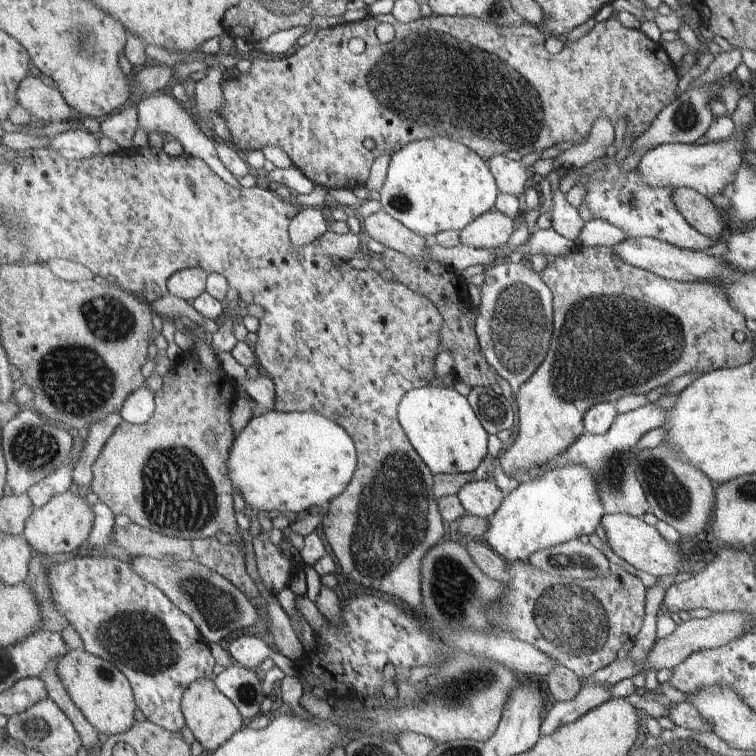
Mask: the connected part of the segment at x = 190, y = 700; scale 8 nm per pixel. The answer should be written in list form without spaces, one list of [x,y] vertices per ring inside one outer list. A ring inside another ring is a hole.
[[[215,678],[211,680],[197,680],[188,691],[185,692],[182,700],[186,726],[191,730],[195,739],[201,744],[204,750],[217,751],[231,736],[234,736],[241,726],[244,717],[239,712],[239,708],[233,704],[233,700],[228,698],[217,688]]]

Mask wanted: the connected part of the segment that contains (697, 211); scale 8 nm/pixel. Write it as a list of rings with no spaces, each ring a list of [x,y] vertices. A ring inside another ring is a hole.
[[[678,187],[673,192],[673,202],[677,204],[679,212],[687,218],[696,230],[703,236],[709,236],[711,240],[720,240],[723,226],[723,216],[719,214],[717,207],[697,190],[691,188]]]

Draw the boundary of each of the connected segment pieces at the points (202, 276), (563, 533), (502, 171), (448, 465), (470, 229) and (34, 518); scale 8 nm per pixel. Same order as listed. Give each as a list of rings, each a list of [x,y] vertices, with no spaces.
[[[199,267],[181,270],[169,278],[168,292],[184,300],[195,301],[207,291],[209,276],[209,273]]]
[[[583,464],[546,468],[539,478],[512,490],[497,513],[490,518],[489,530],[482,538],[508,563],[530,560],[535,552],[558,546],[583,535],[591,535],[606,515],[599,484]]]
[[[502,153],[501,156],[493,156],[488,165],[496,177],[500,192],[521,196],[530,184],[532,170],[523,160],[515,162]]]
[[[427,385],[411,390],[400,403],[399,417],[413,447],[435,476],[474,472],[489,454],[489,432],[468,398],[453,387]]]
[[[494,208],[479,216],[460,232],[461,243],[475,249],[494,249],[507,244],[511,234],[517,229],[518,220]]]
[[[71,490],[50,498],[45,506],[35,509],[33,515],[27,520],[24,536],[34,549],[36,554],[41,556],[53,556],[53,554],[76,553],[81,544],[89,538],[91,528],[95,522],[95,514],[91,504],[86,498],[75,496]]]

